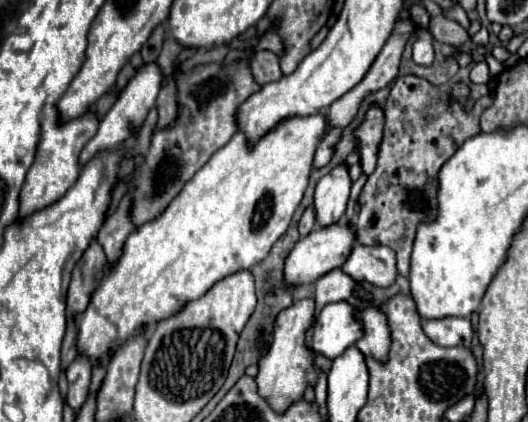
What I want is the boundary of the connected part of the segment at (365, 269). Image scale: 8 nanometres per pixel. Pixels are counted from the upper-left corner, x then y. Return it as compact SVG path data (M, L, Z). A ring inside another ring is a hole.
M355 244L349 258L341 266L345 274L355 278L357 282L367 280L375 286L391 286L397 268L395 268L395 252L385 246L363 246Z

